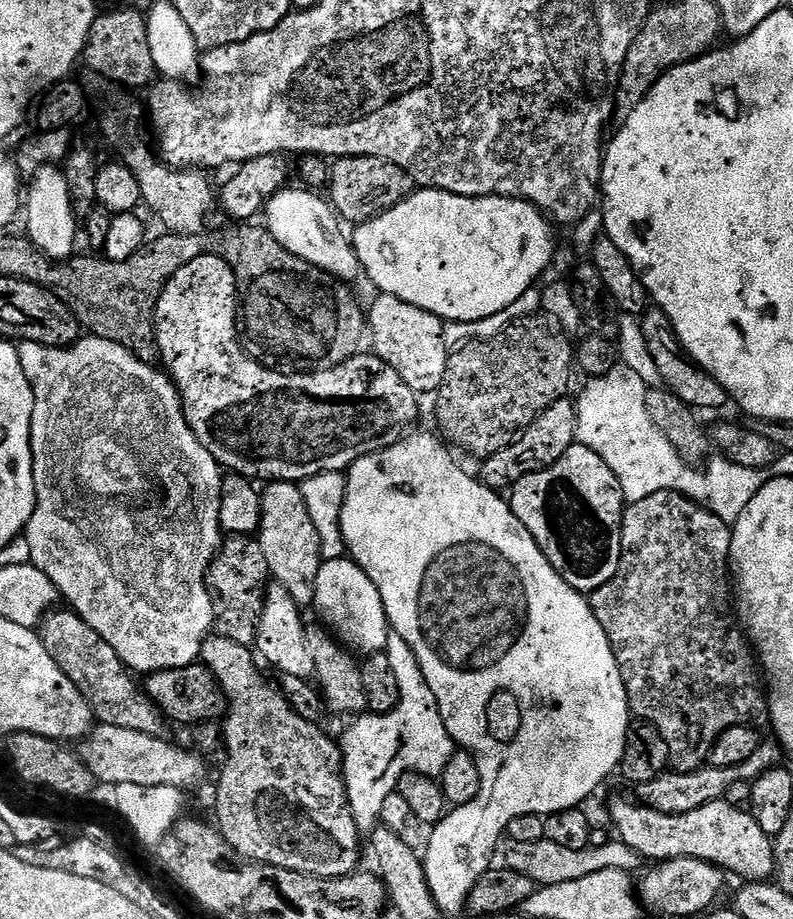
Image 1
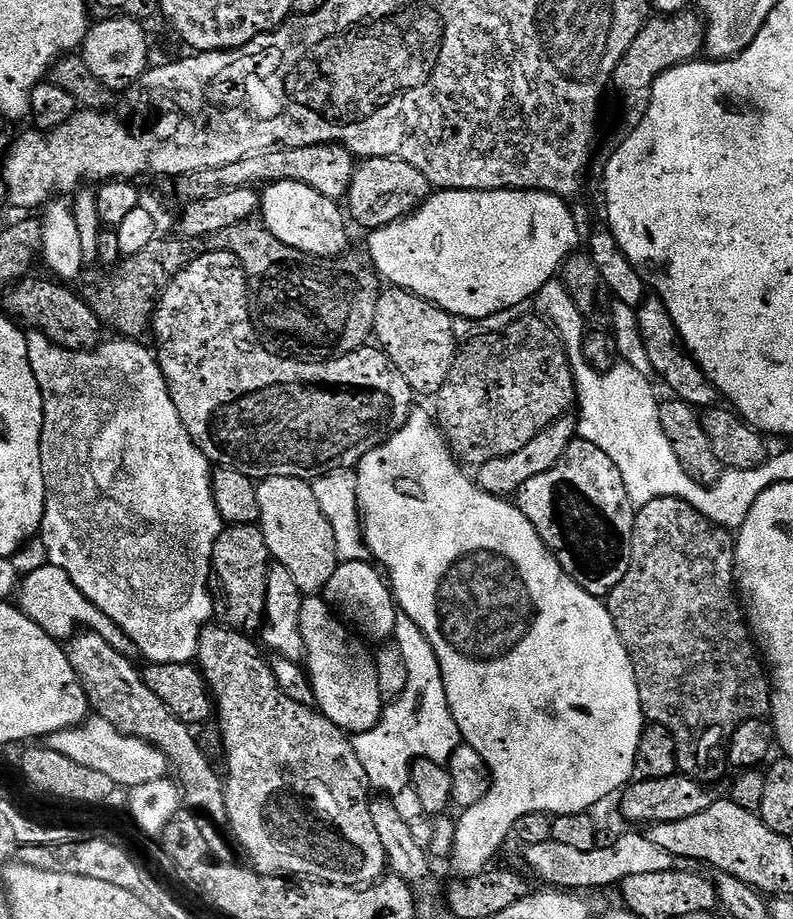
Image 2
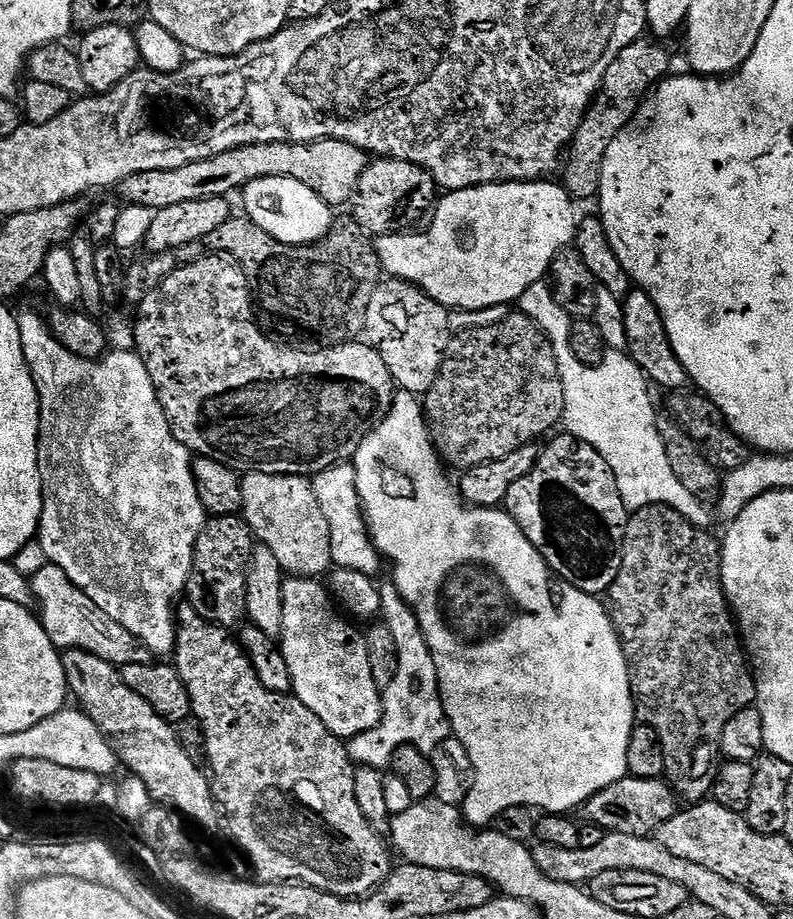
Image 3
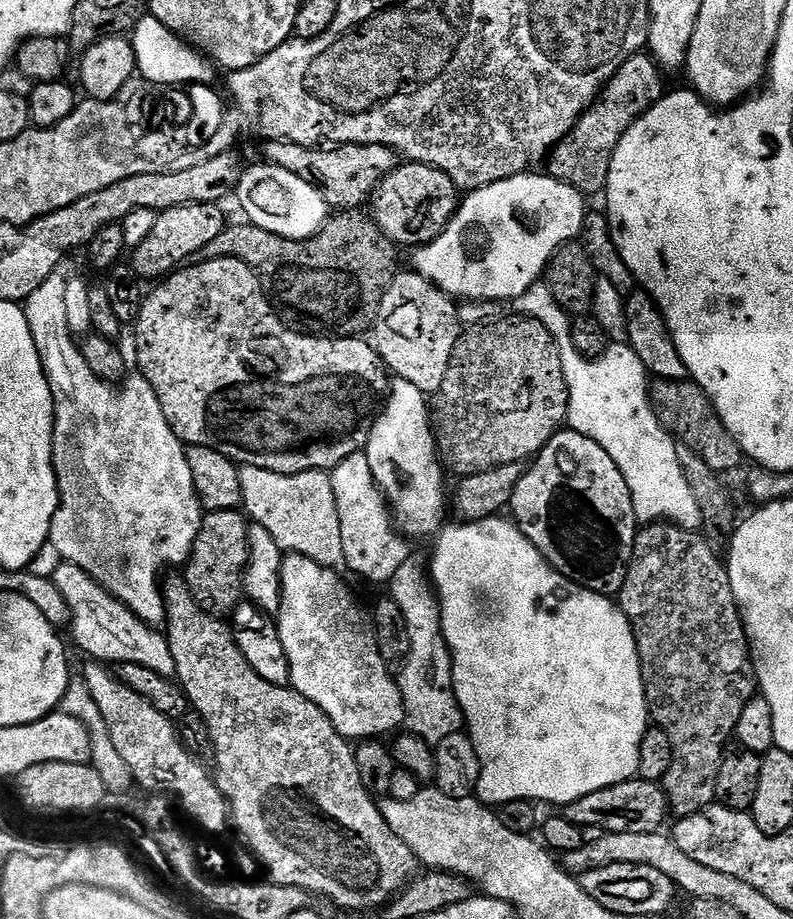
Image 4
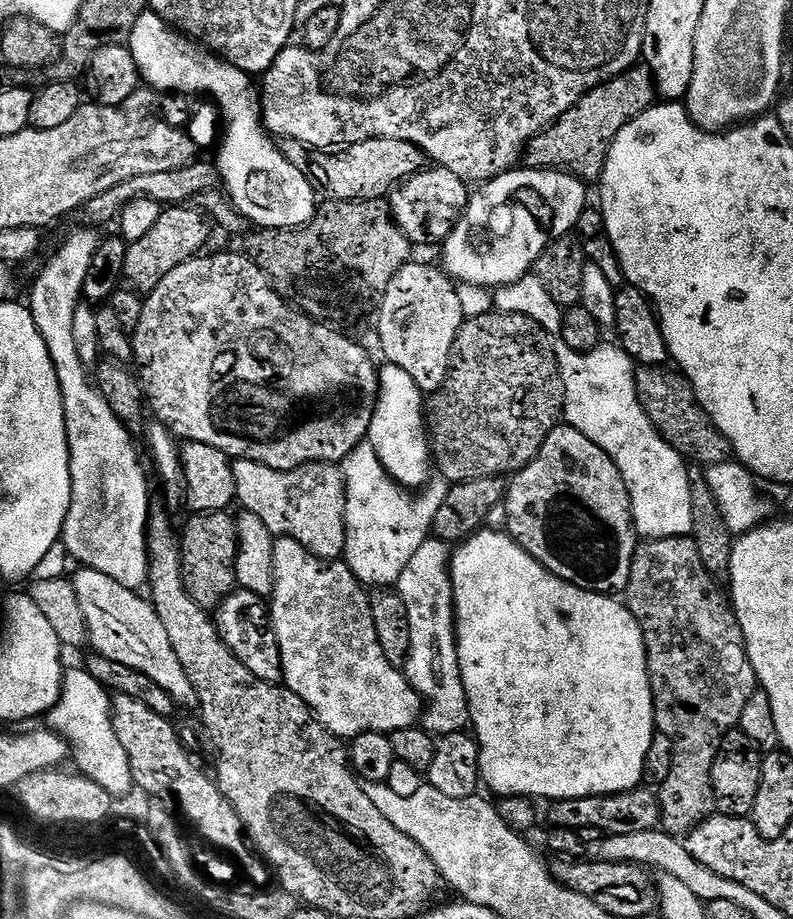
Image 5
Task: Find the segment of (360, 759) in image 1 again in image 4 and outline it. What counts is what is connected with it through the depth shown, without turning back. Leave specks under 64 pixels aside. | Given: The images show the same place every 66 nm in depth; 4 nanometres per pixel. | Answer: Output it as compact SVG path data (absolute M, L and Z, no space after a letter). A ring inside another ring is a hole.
M411 558L406 561L390 583L391 599L398 602L402 614L406 618L406 630L408 631L408 655L406 663L403 665L404 673L399 673L398 683L404 699L404 719L407 731L413 736L421 736L423 740L435 742L461 731L464 728L464 715L452 689L452 655L448 652L444 635L440 630L440 601L430 583L429 573L425 569L423 572L416 560L416 558Z

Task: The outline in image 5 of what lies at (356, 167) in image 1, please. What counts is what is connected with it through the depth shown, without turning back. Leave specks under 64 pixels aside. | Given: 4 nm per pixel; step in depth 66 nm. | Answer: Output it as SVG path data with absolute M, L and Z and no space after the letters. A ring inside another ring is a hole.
M428 166L424 171L415 172L408 180L403 180L392 189L392 219L413 245L419 246L423 242L424 232L430 239L442 242L452 233L452 228L464 213L469 195L469 185L462 178L458 178L458 174L450 174L450 170L439 166Z

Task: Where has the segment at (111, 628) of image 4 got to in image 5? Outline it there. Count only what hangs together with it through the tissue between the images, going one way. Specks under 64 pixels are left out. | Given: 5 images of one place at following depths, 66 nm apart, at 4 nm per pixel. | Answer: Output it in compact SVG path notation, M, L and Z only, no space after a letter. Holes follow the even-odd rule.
M80 566L75 570L76 576L73 575L71 581L88 623L91 647L96 647L93 649L101 656L122 662L122 666L130 666L130 670L138 670L146 674L146 678L154 678L154 682L158 682L158 686L162 686L162 690L166 690L178 706L195 705L194 686L174 652L174 646L170 646L166 626L162 624L151 599L144 597L143 600L139 591L122 586L114 582L114 578L93 568Z

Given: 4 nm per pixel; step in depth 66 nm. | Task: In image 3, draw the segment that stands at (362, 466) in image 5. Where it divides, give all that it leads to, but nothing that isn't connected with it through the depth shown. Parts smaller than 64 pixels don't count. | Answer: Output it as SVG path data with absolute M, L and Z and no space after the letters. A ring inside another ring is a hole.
M351 463L336 464L324 472L317 472L312 480L312 489L322 506L322 514L332 531L332 562L337 569L350 572L361 572L375 577L380 568L382 555L373 543L368 521L360 501L356 485L356 470Z

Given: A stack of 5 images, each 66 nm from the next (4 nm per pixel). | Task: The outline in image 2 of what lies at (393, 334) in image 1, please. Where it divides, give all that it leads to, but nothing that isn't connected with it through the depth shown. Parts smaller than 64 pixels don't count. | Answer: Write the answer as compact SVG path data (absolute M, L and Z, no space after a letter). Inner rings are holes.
M385 287L376 303L375 339L379 347L394 362L396 369L406 378L413 393L435 394L450 374L452 359L458 351L458 335L452 329L453 317L437 304L423 300L405 288Z

